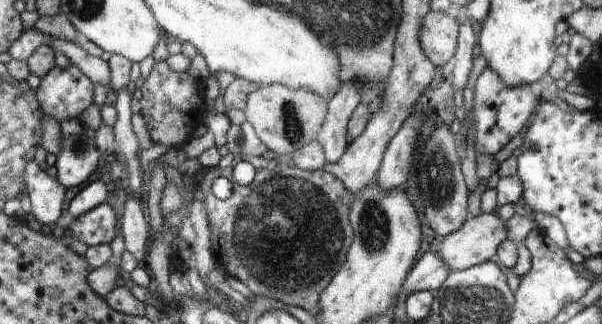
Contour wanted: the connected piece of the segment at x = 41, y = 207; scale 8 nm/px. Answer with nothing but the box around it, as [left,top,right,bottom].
[25,162,66,228]

